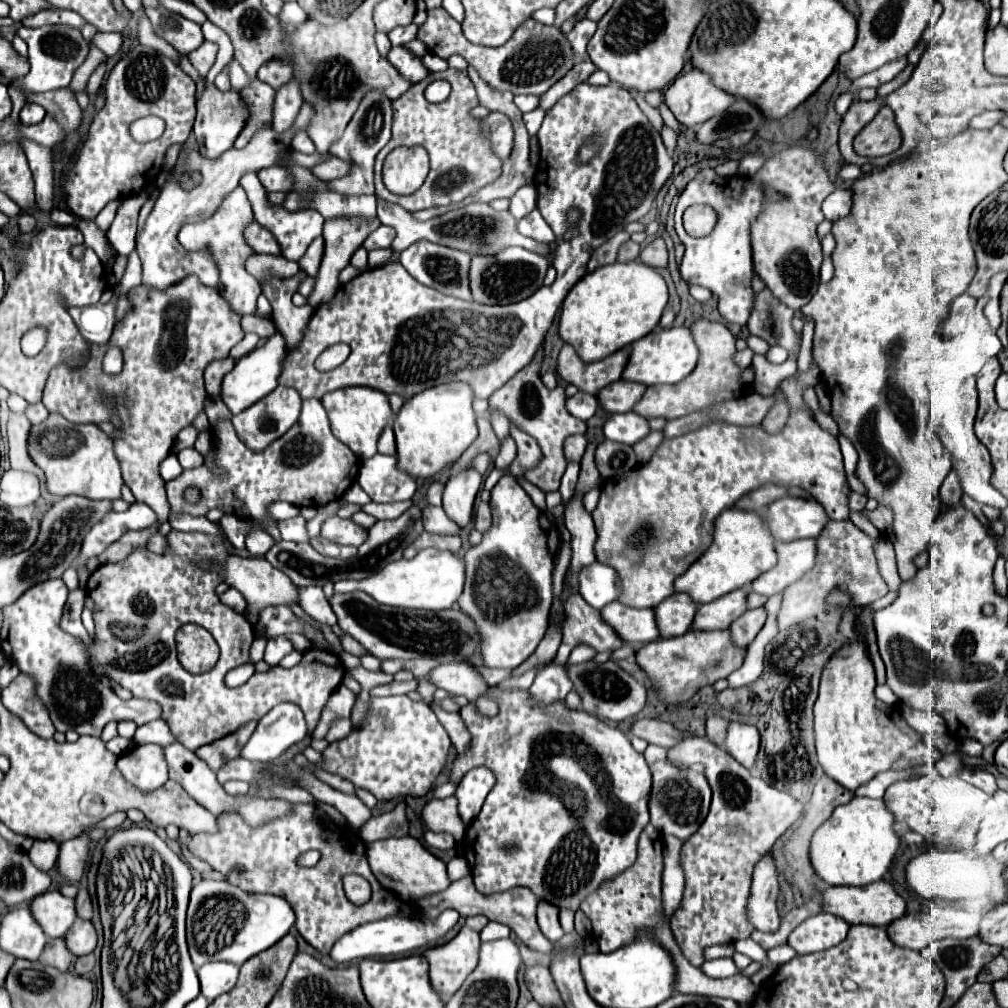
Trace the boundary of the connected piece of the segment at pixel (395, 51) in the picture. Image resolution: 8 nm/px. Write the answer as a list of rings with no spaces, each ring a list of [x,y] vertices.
[[[391,48],[387,54],[387,60],[395,66],[395,70],[411,84],[421,82],[429,72],[425,70],[425,66],[421,64],[421,60],[417,56],[413,56],[411,52],[407,52],[405,48]]]

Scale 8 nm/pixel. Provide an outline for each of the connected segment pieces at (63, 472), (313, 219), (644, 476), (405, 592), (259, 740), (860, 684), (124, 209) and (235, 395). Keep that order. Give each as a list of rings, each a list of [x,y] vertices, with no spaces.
[[[49,414],[41,426],[33,426],[29,434],[29,454],[45,472],[47,490],[59,496],[85,496],[91,500],[121,498],[123,478],[115,456],[113,438],[95,424],[71,424],[59,414]]]
[[[255,172],[243,174],[239,186],[241,186],[241,188],[247,192],[247,196],[249,196],[249,202],[251,202],[251,206],[253,206],[253,214],[255,214],[255,220],[273,232],[273,236],[277,238],[277,242],[279,242],[279,246],[281,246],[281,254],[283,254],[285,258],[289,258],[289,260],[299,260],[299,258],[305,254],[305,250],[311,242],[322,235],[325,220],[321,218],[321,214],[319,214],[317,210],[303,210],[301,214],[285,214],[285,212],[281,210],[281,206],[271,206],[271,204],[267,202],[267,190],[261,186],[261,182],[259,182],[259,178],[257,178]]]
[[[795,410],[787,424],[777,432],[769,434],[763,426],[735,426],[725,420],[711,420],[703,430],[663,440],[653,458],[623,478],[607,480],[601,488],[599,504],[593,510],[593,522],[597,528],[597,560],[617,570],[621,582],[621,598],[633,608],[655,608],[673,590],[673,582],[681,576],[689,564],[693,564],[713,542],[715,518],[731,508],[743,494],[757,490],[763,484],[799,486],[813,496],[829,514],[831,520],[849,518],[849,482],[843,466],[843,456],[837,438],[819,426],[819,422],[805,410]]]
[[[427,548],[421,550],[411,560],[397,560],[385,566],[381,574],[373,574],[373,578],[365,578],[365,582],[349,582],[341,580],[335,582],[335,592],[355,592],[363,590],[371,598],[375,598],[379,604],[397,606],[397,608],[411,608],[411,610],[449,610],[461,596],[465,586],[465,560],[459,554]]]
[[[285,702],[281,706],[275,706],[259,720],[241,756],[267,764],[281,758],[283,752],[287,752],[293,744],[301,742],[305,736],[307,722],[301,714],[301,708]]]
[[[857,634],[857,642],[855,642],[853,646],[843,646],[843,648],[825,664],[825,670],[823,670],[823,676],[821,676],[821,686],[819,686],[819,698],[817,698],[817,702],[815,702],[815,746],[817,746],[819,764],[821,764],[823,772],[825,772],[829,778],[833,778],[837,784],[841,784],[843,788],[847,788],[847,790],[851,790],[851,792],[857,790],[861,784],[869,782],[871,778],[875,778],[875,776],[881,774],[881,772],[887,772],[887,770],[905,770],[905,768],[909,768],[909,766],[927,764],[927,762],[925,762],[925,738],[923,738],[921,734],[917,734],[917,732],[905,722],[905,718],[899,714],[897,708],[887,706],[887,704],[883,704],[881,700],[875,698],[875,692],[873,692],[875,686],[877,686],[877,682],[875,682],[873,664],[871,664],[871,660],[869,660],[869,656],[867,656],[867,650],[865,650],[863,642],[859,640],[859,634]]]
[[[142,191],[138,195],[128,197],[127,200],[121,202],[113,224],[107,230],[107,238],[119,256],[129,256],[135,250],[137,218],[139,218],[141,206],[146,203],[148,198],[148,193]]]
[[[275,334],[261,348],[255,348],[253,352],[249,352],[241,360],[237,360],[235,368],[225,376],[223,392],[221,392],[221,400],[231,410],[231,414],[239,414],[239,412],[247,410],[249,406],[253,406],[255,402],[259,402],[261,398],[271,394],[279,386],[279,376],[283,370],[285,356],[287,356],[285,342],[281,342],[281,334]]]

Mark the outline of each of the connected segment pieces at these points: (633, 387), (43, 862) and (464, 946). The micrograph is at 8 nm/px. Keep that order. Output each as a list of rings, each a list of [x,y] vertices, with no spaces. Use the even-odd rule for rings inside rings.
[[[617,380],[601,390],[599,404],[607,412],[631,412],[633,406],[643,398],[647,386],[627,380]]]
[[[35,840],[29,850],[29,856],[33,858],[33,864],[41,866],[41,870],[51,870],[53,862],[57,862],[57,850],[59,850],[57,842]]]
[[[463,926],[451,942],[425,950],[423,956],[431,964],[429,978],[445,1002],[461,988],[465,978],[479,964],[479,946],[479,932]]]

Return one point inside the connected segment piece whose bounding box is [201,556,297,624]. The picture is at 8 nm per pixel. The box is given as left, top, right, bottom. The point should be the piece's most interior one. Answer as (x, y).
(262, 585)

